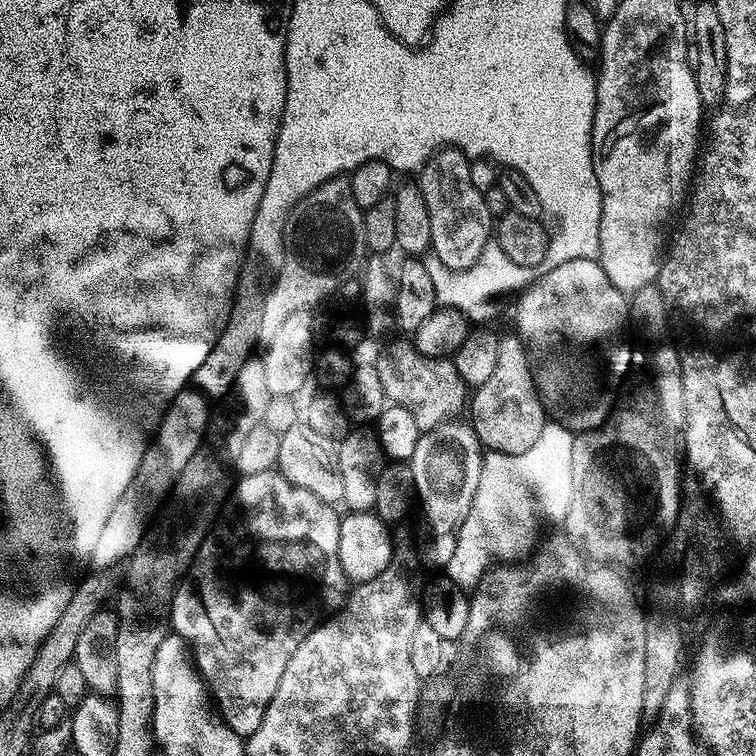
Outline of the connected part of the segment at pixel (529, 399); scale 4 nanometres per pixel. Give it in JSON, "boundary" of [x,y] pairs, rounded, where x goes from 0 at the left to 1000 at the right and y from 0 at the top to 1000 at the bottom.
{"boundary":[[[687,443],[661,444],[659,452],[659,479],[647,503],[627,515],[622,524],[624,552],[622,560],[636,589],[647,598],[664,601],[690,601],[717,579],[722,560],[720,534],[706,496],[706,481],[701,467]]]}

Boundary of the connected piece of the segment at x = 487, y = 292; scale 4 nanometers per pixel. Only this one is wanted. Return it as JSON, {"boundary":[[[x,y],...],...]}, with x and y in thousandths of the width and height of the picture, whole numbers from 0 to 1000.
{"boundary":[[[646,319],[639,327],[638,336],[619,354],[601,356],[590,352],[575,335],[565,335],[560,340],[563,357],[567,358],[569,368],[573,369],[577,398],[581,403],[591,407],[603,407],[620,425],[626,427],[640,426],[651,422],[656,415],[653,397],[676,386],[677,376],[672,372],[672,365],[693,365],[694,377],[704,376],[712,366],[720,366],[730,356],[730,351],[724,344],[718,344],[708,353],[688,352],[676,345],[656,319]]]}

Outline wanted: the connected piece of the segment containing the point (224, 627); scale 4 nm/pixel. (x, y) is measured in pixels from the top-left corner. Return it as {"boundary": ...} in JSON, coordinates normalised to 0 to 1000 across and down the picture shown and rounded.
{"boundary":[[[365,622],[317,630],[313,636],[304,656],[307,673],[302,677],[302,689],[298,693],[287,692],[276,702],[275,710],[265,718],[259,742],[250,751],[249,761],[233,778],[233,790],[228,792],[225,831],[231,840],[247,849],[257,869],[257,877],[265,893],[270,896],[270,903],[292,950],[302,956],[304,966],[310,966],[310,971],[327,976],[336,971],[336,966],[341,966],[341,960],[347,960],[347,944],[352,944],[352,934],[357,934],[357,923],[362,923],[362,913],[368,913],[368,901],[378,888],[378,876],[389,870],[389,860],[394,860],[394,854],[415,829],[413,810],[407,804],[448,806],[458,792],[463,769],[455,762],[452,743],[447,743],[447,696],[451,679],[440,668],[426,664],[426,659],[410,653],[410,648],[399,648],[399,643],[389,643],[389,638],[378,638],[378,632]]]}

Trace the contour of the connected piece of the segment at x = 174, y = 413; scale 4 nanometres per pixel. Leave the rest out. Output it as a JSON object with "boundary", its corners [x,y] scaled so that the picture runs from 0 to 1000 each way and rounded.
{"boundary":[[[263,516],[241,517],[225,532],[220,548],[212,554],[212,562],[206,566],[193,601],[188,601],[188,611],[183,611],[183,622],[177,627],[172,643],[167,643],[167,653],[161,653],[161,659],[156,659],[151,675],[146,675],[146,681],[140,684],[140,692],[138,692],[136,700],[132,702],[130,717],[124,722],[124,733],[119,742],[120,750],[127,750],[123,753],[128,758],[142,758],[144,755],[142,751],[148,751],[152,746],[163,747],[169,737],[177,733],[180,724],[192,714],[193,705],[198,698],[196,687],[206,676],[209,676],[208,679],[213,676],[212,665],[217,660],[220,663],[224,660],[228,642],[233,639],[235,627],[241,627],[241,620],[246,618],[246,611],[251,611],[251,606],[257,606],[257,601],[263,598],[271,586],[270,570],[275,566],[275,534],[278,534],[276,525]]]}

